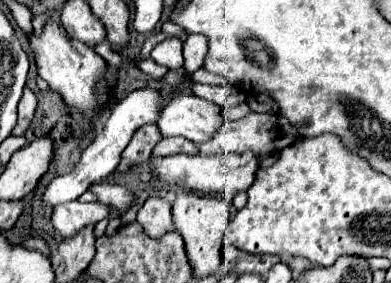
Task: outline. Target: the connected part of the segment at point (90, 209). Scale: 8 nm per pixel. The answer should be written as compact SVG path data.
M75 200L75 202L55 206L51 212L51 224L63 238L69 238L69 236L77 234L83 226L87 226L91 222L95 224L107 216L109 216L109 208L105 204L101 204L101 202L81 204Z

